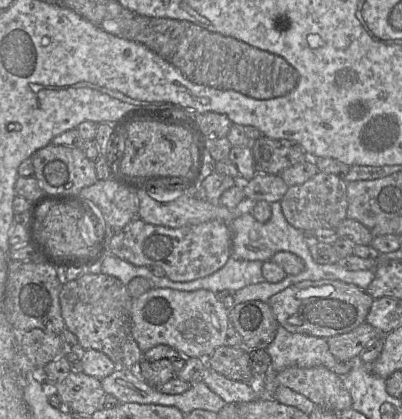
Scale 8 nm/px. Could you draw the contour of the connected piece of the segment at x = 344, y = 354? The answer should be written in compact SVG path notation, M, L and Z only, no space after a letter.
M368 323L355 329L327 338L331 354L340 362L357 360L363 349L382 333Z

